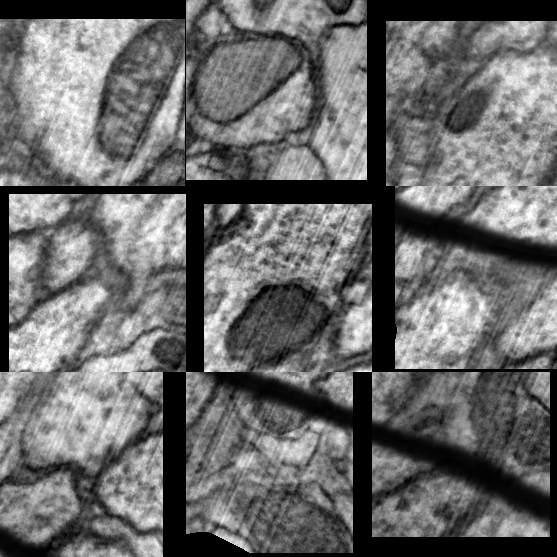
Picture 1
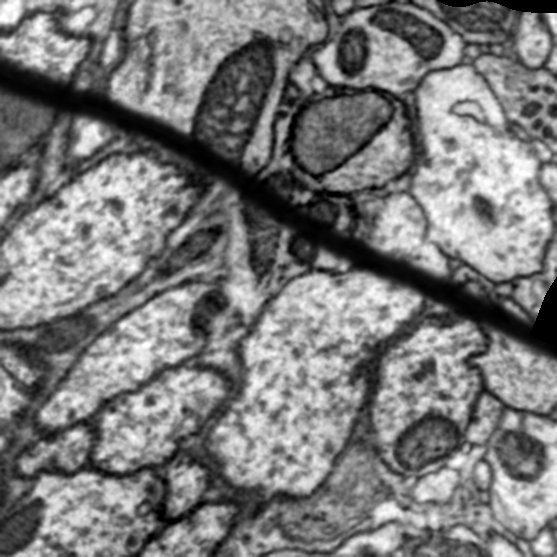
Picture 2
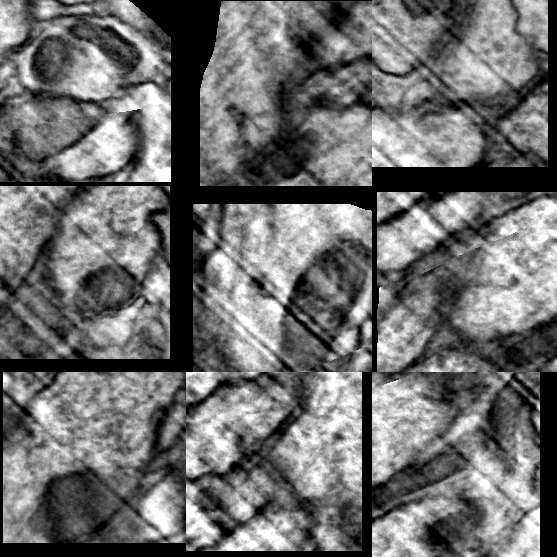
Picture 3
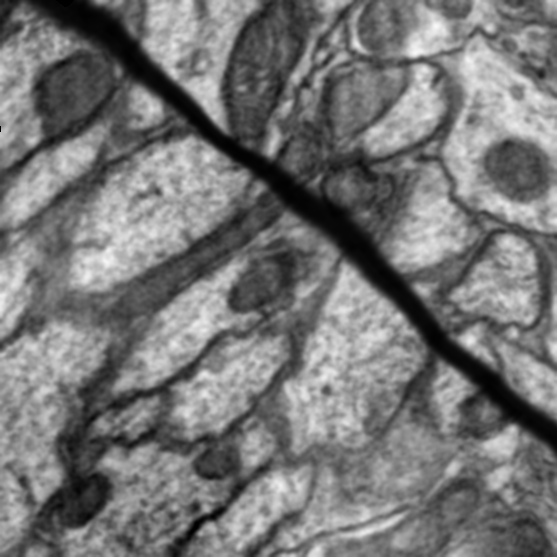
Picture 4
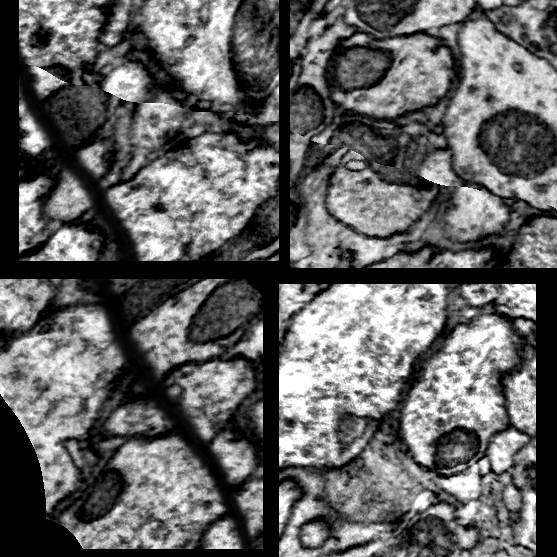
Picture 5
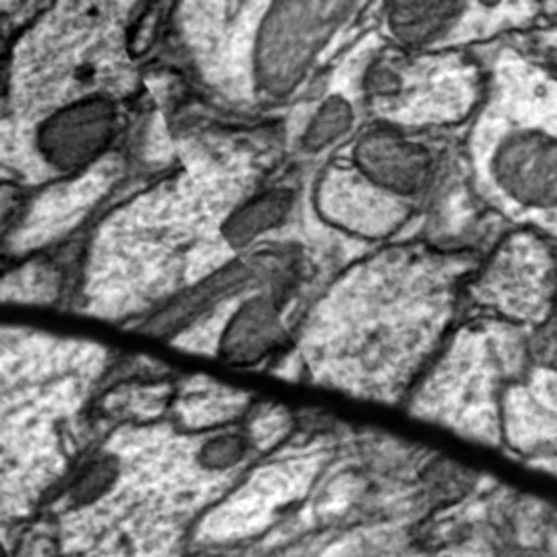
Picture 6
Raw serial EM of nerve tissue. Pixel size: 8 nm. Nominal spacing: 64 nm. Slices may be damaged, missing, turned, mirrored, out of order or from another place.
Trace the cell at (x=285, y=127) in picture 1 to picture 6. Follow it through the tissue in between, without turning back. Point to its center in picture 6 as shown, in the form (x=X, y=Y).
(x=434, y=89)

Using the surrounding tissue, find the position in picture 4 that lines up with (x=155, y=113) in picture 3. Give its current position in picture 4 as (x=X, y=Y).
(x=461, y=75)

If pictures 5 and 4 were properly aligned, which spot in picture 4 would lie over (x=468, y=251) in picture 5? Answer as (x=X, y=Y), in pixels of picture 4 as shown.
(x=425, y=275)

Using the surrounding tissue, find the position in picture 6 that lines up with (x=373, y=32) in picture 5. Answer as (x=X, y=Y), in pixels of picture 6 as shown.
(x=404, y=45)

